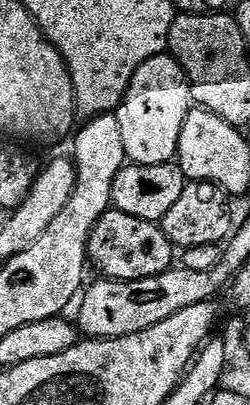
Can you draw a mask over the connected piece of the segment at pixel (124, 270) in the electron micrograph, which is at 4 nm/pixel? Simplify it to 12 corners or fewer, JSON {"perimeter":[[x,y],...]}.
{"perimeter":[[108,210],[88,260],[114,282],[173,269],[157,223]]}

